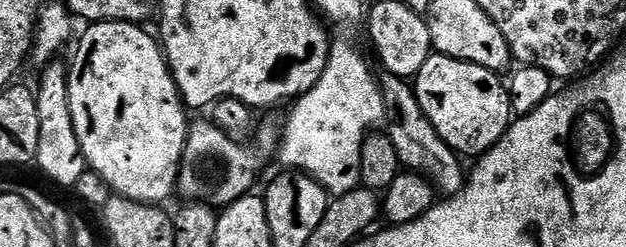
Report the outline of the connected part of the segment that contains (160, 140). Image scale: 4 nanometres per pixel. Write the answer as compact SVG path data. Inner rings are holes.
M103 20L93 22L88 25L89 28L76 41L77 57L73 60L73 68L68 69L69 74L69 101L71 102L71 118L75 122L75 134L79 138L79 146L85 155L86 165L92 171L97 172L103 178L103 182L118 196L126 196L129 200L143 202L144 204L164 205L165 199L169 195L174 195L177 186L177 177L181 170L181 159L185 143L189 137L190 117L187 118L187 109L185 101L181 99L181 92L177 88L175 78L171 74L169 64L165 61L165 53L161 50L161 45L156 39L153 40L144 32L144 27L138 26L133 22L123 20Z

